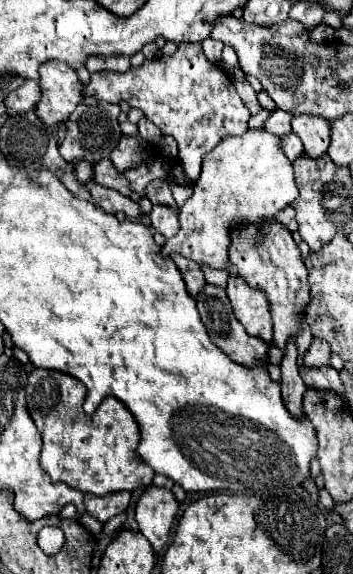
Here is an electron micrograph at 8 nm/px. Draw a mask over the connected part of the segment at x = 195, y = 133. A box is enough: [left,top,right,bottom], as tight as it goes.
[84,43,250,181]

